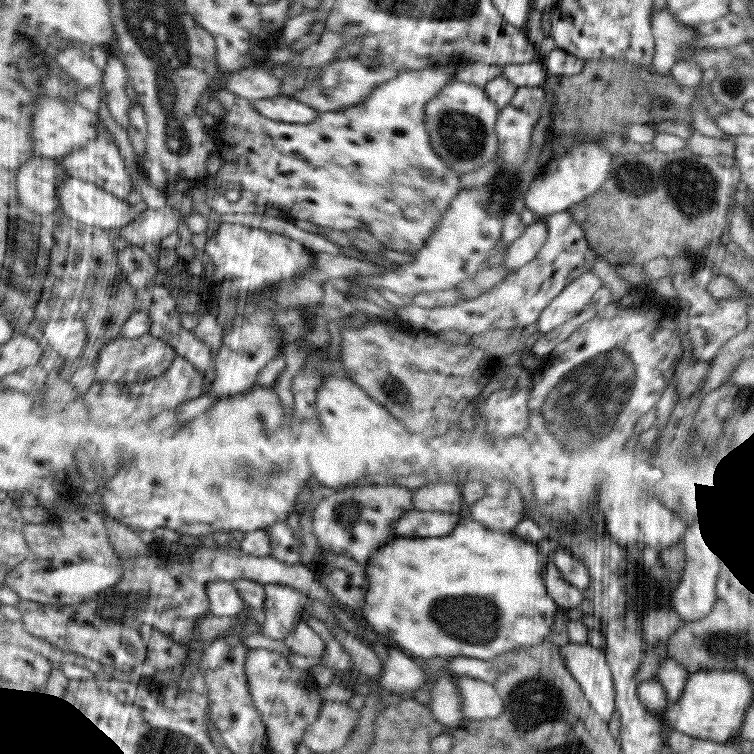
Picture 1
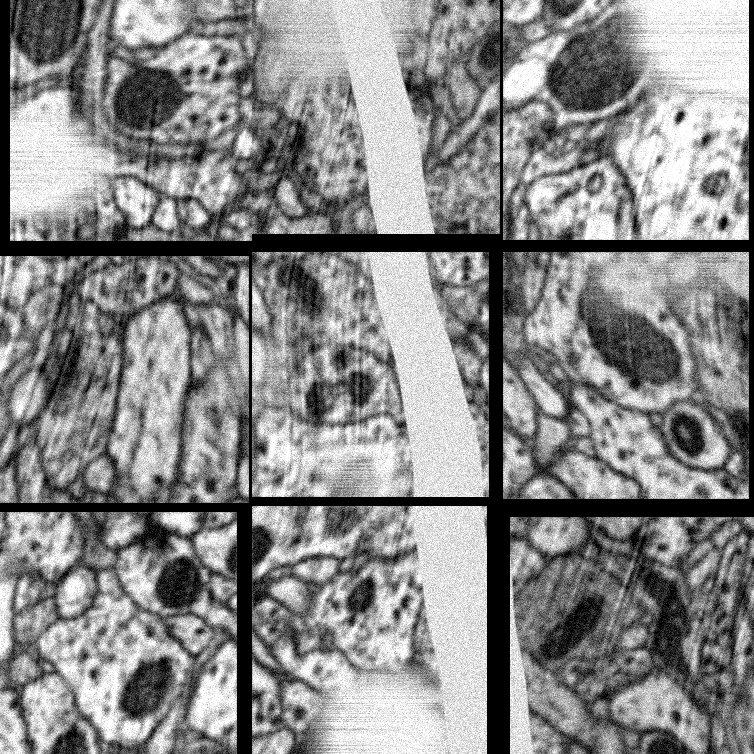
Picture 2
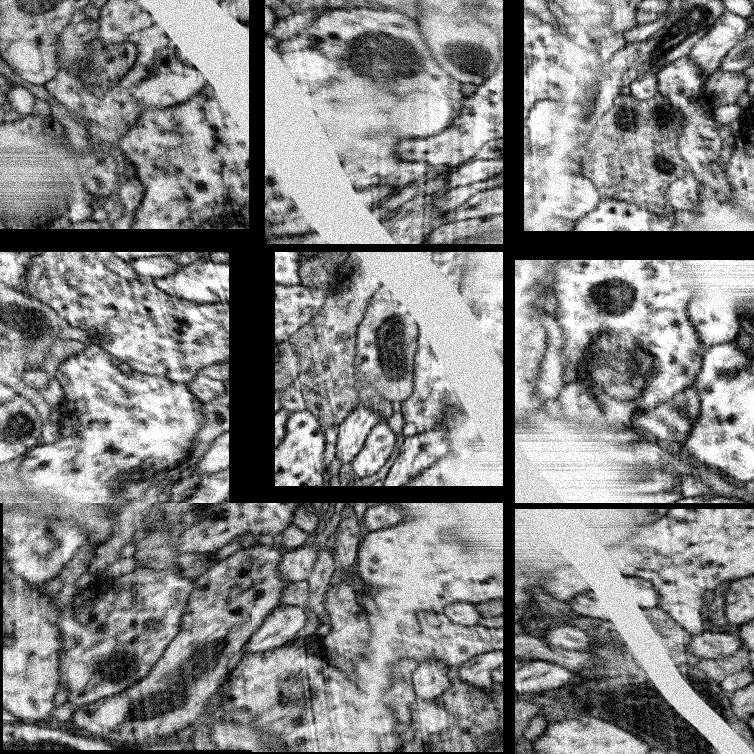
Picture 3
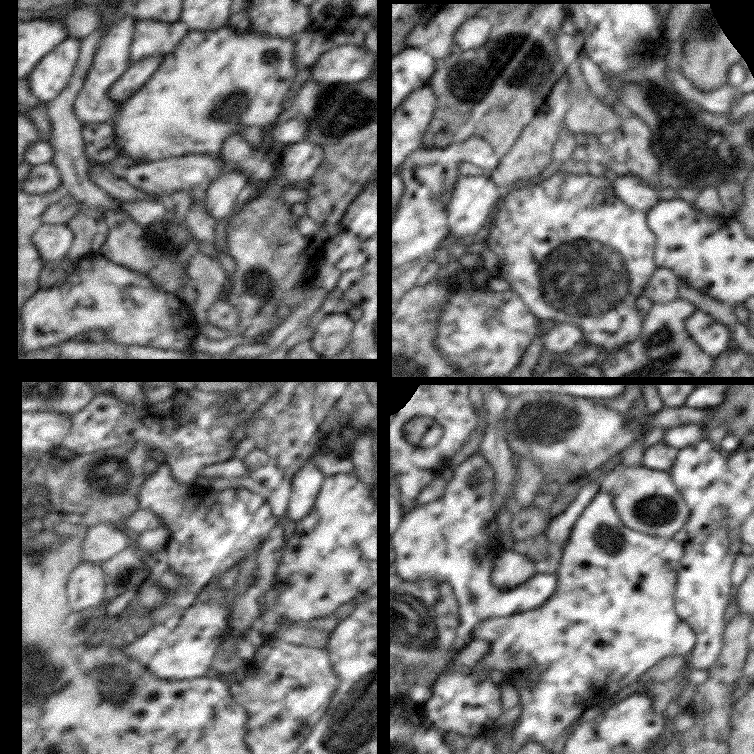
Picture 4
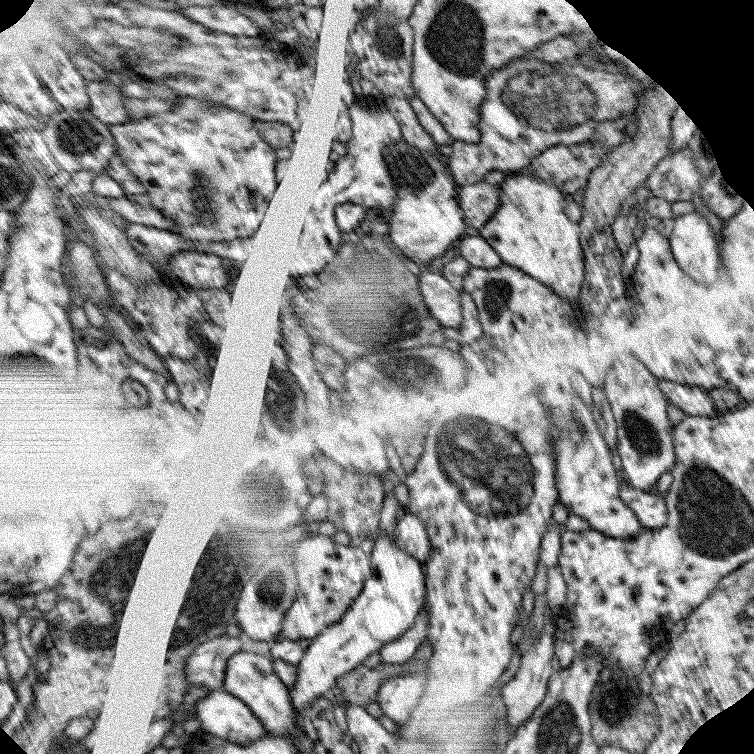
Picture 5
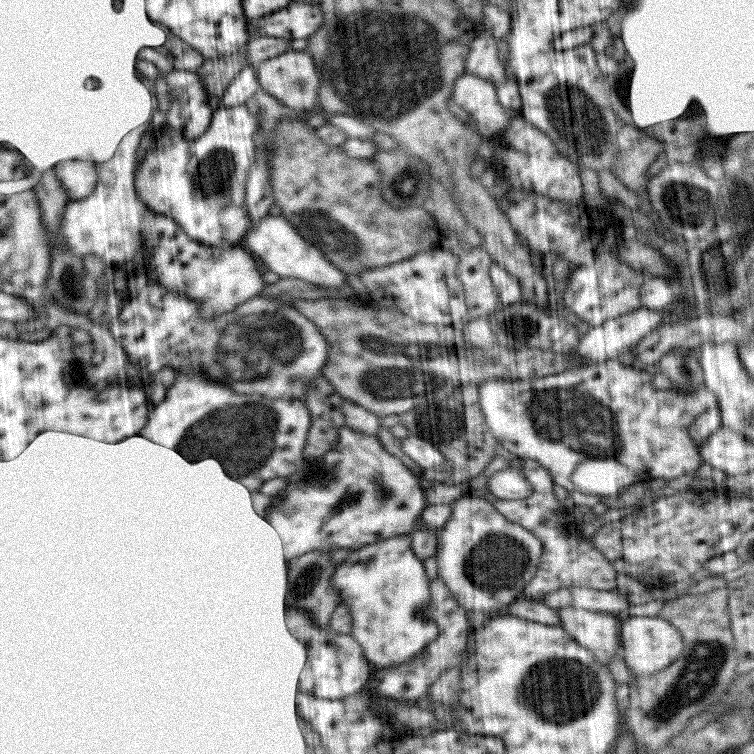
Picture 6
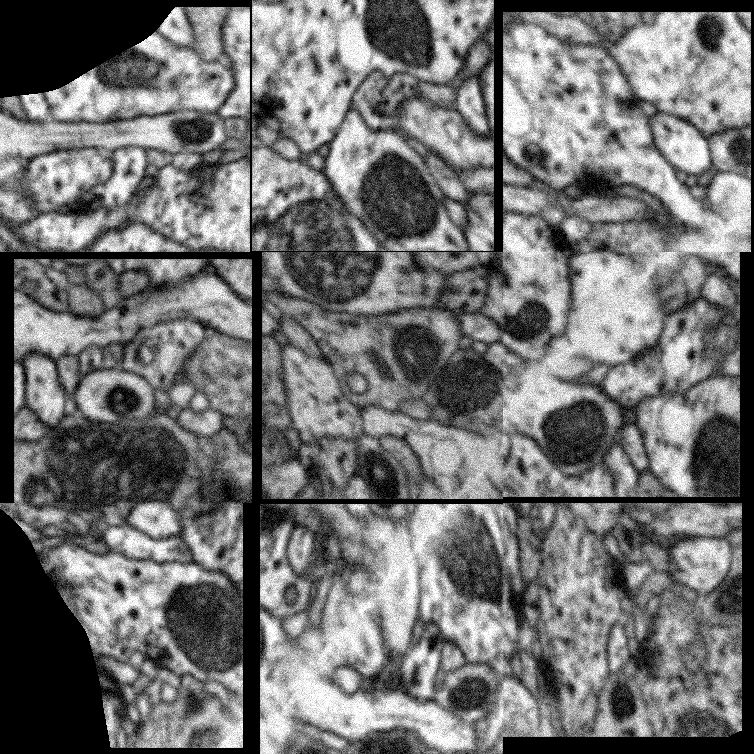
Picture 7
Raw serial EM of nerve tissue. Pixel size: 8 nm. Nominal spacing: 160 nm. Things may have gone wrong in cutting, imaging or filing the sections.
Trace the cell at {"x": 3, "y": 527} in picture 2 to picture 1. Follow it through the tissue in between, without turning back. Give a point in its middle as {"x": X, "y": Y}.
{"x": 480, "y": 701}

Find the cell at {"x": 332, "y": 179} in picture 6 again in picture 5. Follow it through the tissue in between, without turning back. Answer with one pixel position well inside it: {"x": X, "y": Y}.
{"x": 355, "y": 503}

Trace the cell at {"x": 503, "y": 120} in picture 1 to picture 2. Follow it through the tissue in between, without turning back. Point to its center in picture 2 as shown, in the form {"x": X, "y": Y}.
{"x": 632, "y": 444}

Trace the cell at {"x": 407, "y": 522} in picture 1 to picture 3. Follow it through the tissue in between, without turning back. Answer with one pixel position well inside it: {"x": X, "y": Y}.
{"x": 373, "y": 518}

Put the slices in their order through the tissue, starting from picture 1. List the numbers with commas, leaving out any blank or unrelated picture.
1, 4, 3, 2, 5, 7, 6

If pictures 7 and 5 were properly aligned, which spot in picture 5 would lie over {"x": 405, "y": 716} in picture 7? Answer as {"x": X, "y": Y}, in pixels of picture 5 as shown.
{"x": 39, "y": 192}

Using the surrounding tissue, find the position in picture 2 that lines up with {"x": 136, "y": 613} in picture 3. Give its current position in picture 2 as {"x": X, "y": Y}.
{"x": 202, "y": 108}

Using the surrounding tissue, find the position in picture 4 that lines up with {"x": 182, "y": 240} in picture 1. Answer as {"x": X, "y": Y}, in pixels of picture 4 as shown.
{"x": 168, "y": 402}

